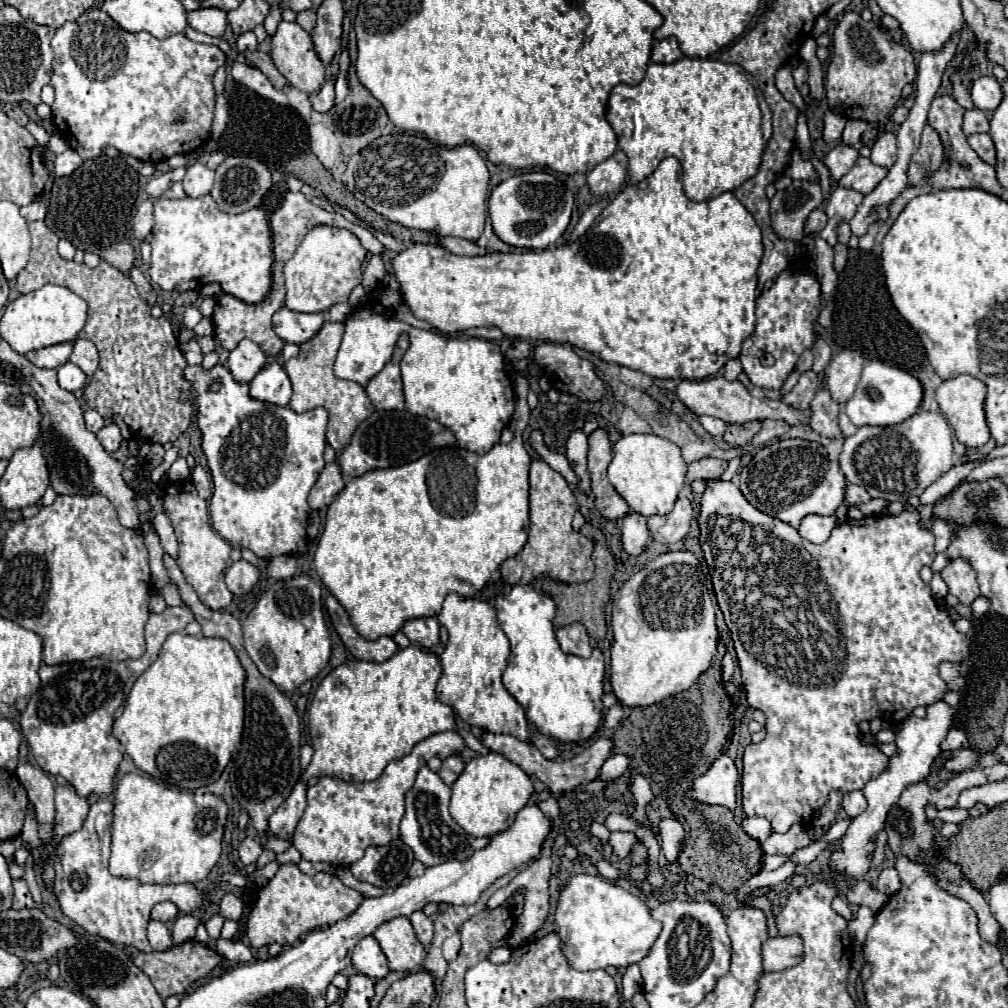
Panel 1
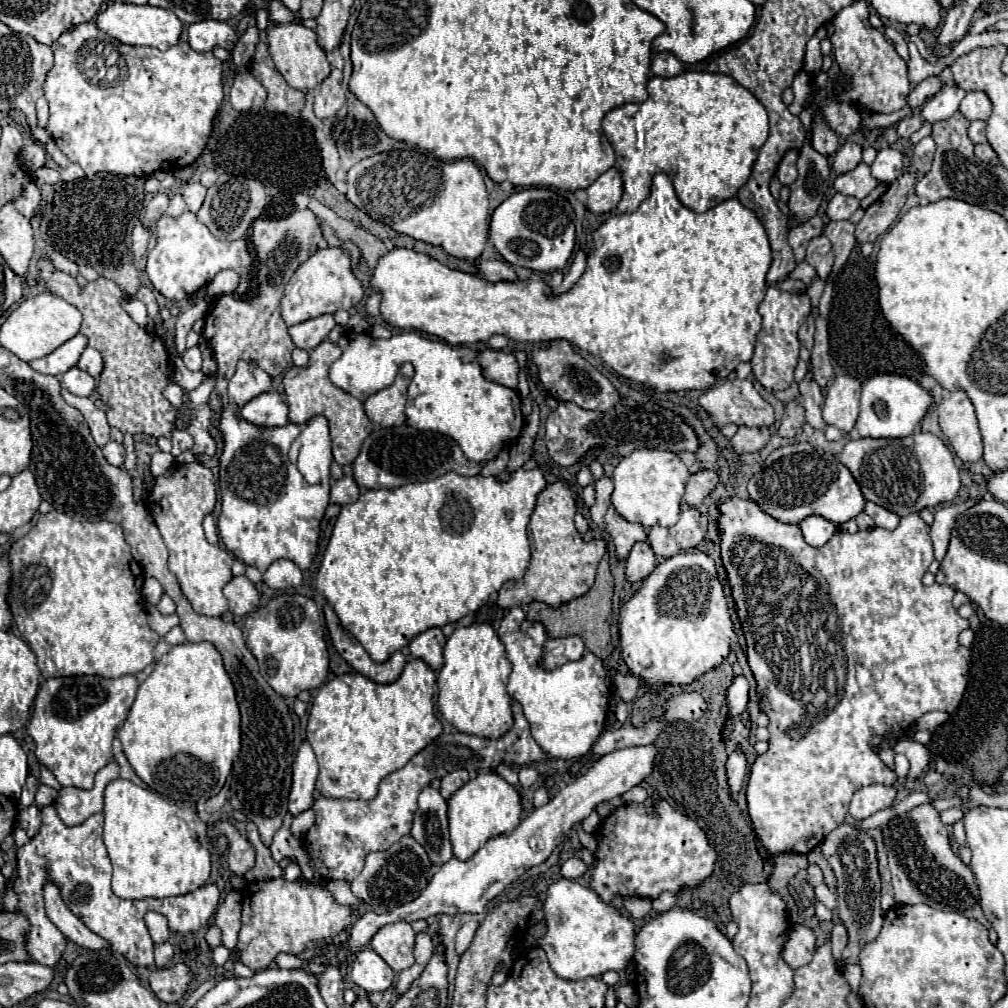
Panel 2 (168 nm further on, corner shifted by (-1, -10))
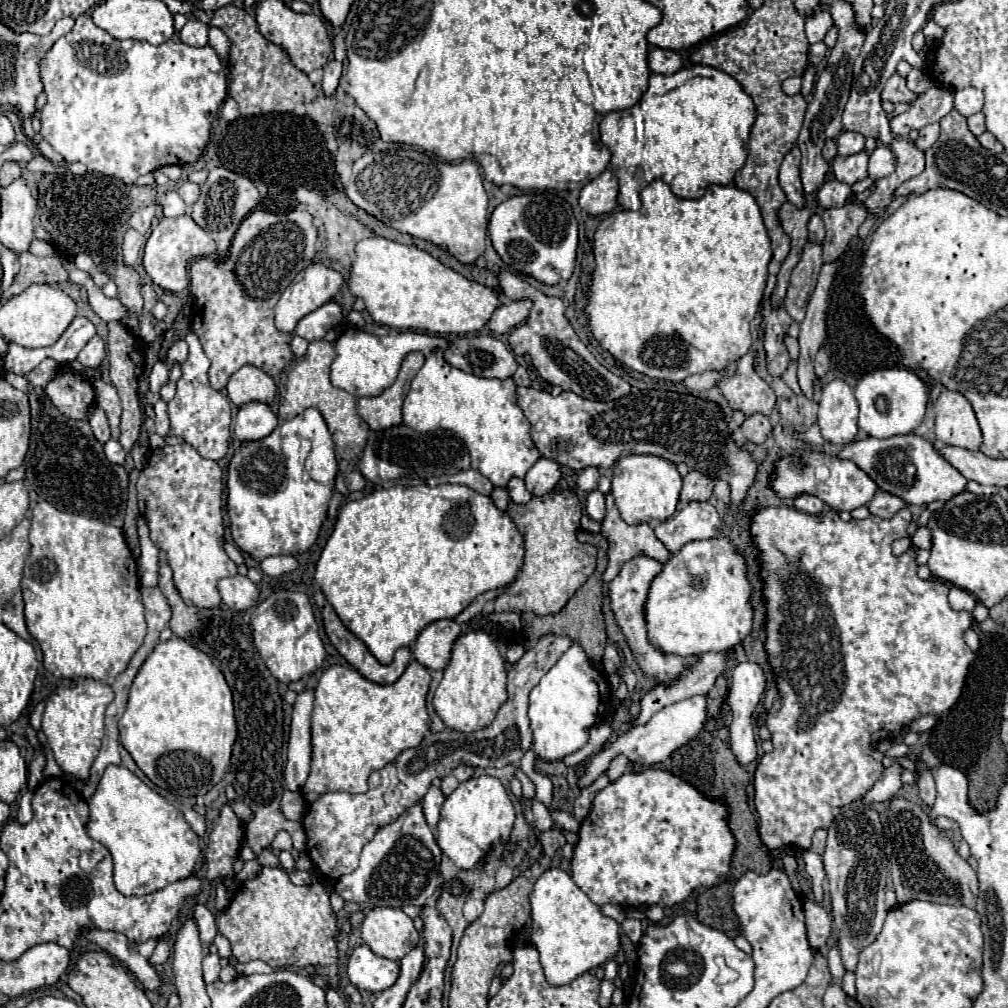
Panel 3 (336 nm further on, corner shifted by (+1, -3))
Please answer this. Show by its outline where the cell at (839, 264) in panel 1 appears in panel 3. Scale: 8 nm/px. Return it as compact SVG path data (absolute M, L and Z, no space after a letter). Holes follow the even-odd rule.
M807 242L801 250L799 262L791 272L791 282L785 296L785 312L795 320L801 322L805 318L807 300L817 284L817 276L823 264L823 246L819 242Z

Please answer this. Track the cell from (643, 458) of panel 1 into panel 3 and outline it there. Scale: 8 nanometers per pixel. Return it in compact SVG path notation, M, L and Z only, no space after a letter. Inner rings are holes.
M625 456L617 460L613 466L613 488L611 494L619 508L621 518L627 524L649 524L649 522L663 522L673 516L681 492L681 476L677 466L659 456Z

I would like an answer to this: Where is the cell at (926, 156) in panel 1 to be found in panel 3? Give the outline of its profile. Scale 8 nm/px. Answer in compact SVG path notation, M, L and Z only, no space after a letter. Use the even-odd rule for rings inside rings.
M933 122L933 124L923 126L923 128L919 130L919 138L915 140L915 144L917 144L921 150L927 150L927 148L939 138L939 130L941 130L939 122Z

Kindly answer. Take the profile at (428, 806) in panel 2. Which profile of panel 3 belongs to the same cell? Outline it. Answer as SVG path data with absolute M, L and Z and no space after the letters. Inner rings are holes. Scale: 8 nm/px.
M431 786L427 790L427 794L425 794L425 798L421 800L425 818L427 818L427 822L429 822L431 828L435 828L437 822L439 822L439 810L441 810L443 802L445 802L445 796L443 796L443 792L437 786Z

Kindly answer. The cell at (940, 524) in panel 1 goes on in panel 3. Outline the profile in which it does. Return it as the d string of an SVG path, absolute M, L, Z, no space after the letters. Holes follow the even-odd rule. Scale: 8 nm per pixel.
M927 526L919 528L919 530L913 534L913 544L915 544L917 548L925 548L925 550L929 550L931 536L929 536L929 528L927 528Z

